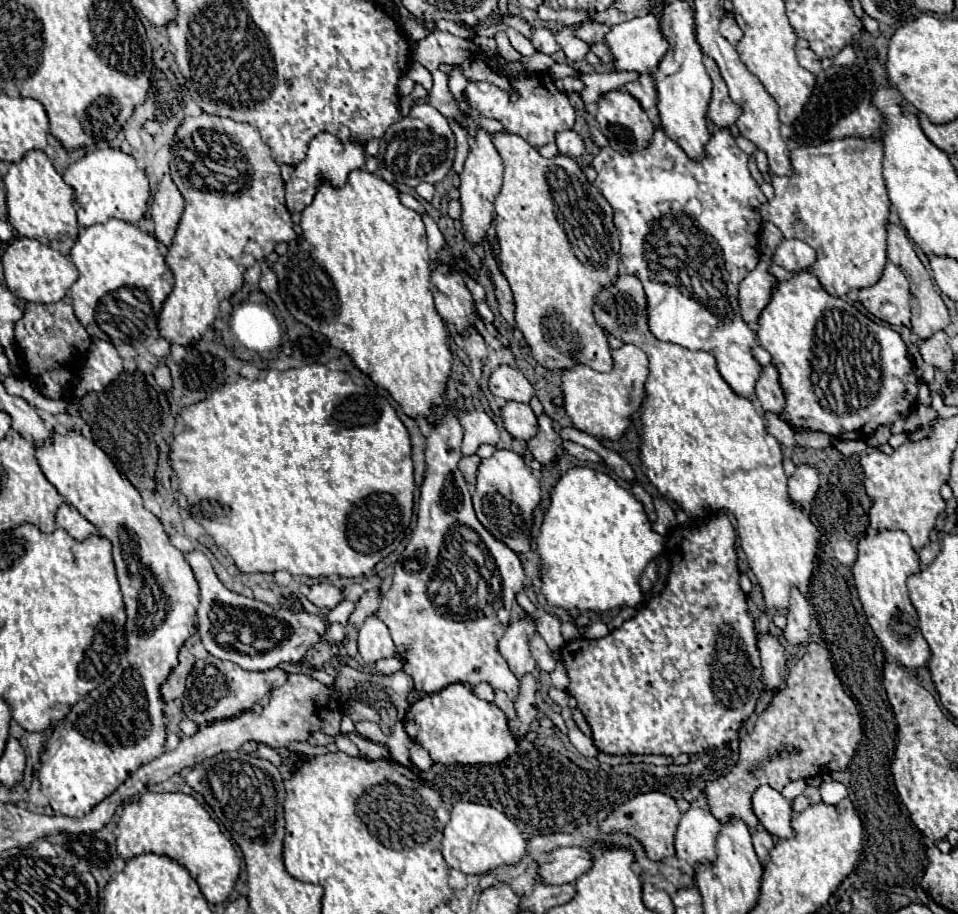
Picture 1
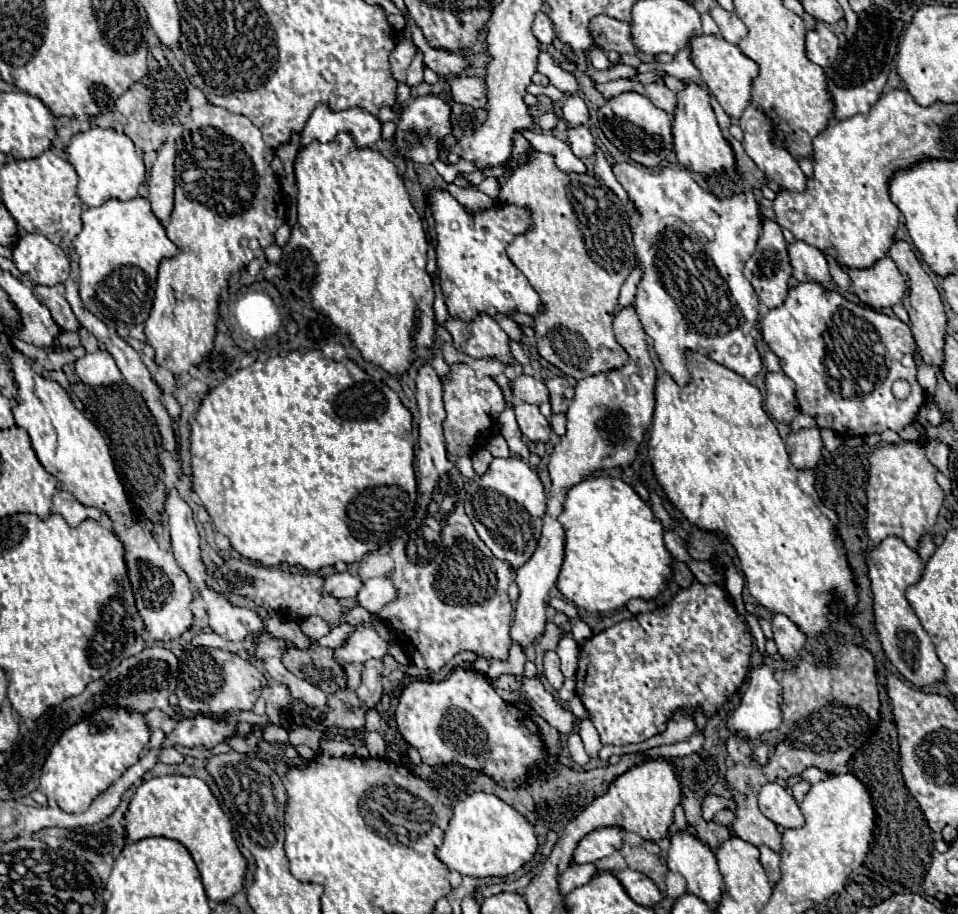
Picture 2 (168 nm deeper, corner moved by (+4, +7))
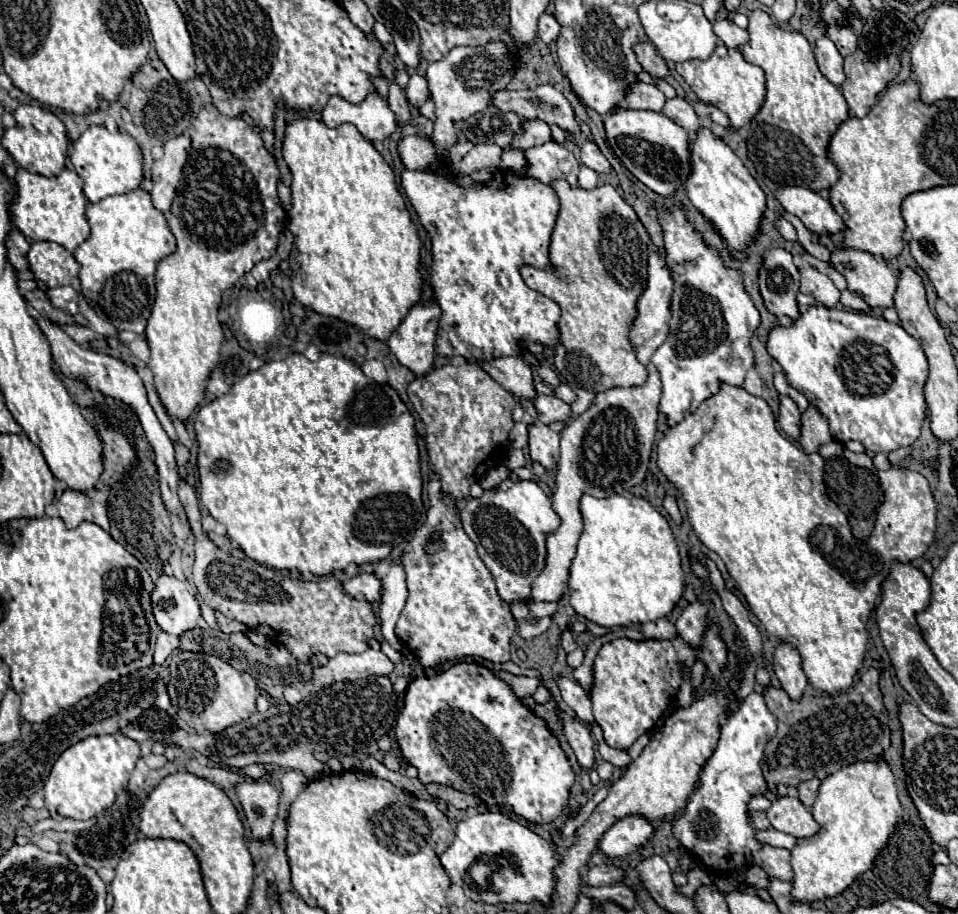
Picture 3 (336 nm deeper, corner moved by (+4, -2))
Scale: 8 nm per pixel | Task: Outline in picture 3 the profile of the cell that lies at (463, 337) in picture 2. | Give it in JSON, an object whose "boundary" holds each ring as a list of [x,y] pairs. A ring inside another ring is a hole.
{"boundary":[[[499,358],[481,364],[485,372],[491,374],[495,382],[499,382],[507,392],[521,400],[533,400],[537,390],[533,386],[533,372],[531,366],[521,358]]]}

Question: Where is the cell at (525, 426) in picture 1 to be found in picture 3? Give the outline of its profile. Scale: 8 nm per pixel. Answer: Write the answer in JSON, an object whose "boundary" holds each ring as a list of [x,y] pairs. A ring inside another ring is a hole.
{"boundary":[[[545,424],[529,426],[529,450],[531,460],[539,462],[547,470],[555,468],[559,462],[559,434],[551,432]]]}

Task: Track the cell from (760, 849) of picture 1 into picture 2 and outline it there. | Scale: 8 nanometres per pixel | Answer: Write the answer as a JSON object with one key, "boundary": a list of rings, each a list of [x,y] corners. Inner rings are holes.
{"boundary":[[[761,845],[759,851],[761,851],[761,857],[759,857],[759,859],[761,859],[761,865],[763,865],[765,871],[767,871],[769,881],[771,881],[771,883],[777,883],[777,879],[781,877],[781,871],[779,871],[779,855],[777,855],[773,849],[765,847],[765,845]]]}

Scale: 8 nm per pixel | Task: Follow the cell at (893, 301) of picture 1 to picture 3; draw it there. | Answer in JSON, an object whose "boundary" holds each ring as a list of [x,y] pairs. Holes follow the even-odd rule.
{"boundary":[[[837,248],[831,252],[829,264],[845,276],[847,290],[861,296],[871,308],[893,306],[897,276],[883,258],[853,248]]]}

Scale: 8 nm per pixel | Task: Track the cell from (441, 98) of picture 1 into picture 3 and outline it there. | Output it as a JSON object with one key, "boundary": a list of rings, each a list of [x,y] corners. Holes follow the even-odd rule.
{"boundary":[[[549,84],[535,90],[497,92],[497,96],[493,96],[493,104],[501,110],[515,110],[525,120],[543,120],[547,124],[557,124],[569,134],[581,134],[571,104],[559,90]]]}

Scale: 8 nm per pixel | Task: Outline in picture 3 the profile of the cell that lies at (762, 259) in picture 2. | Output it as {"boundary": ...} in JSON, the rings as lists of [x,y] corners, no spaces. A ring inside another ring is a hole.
{"boundary":[[[773,248],[765,254],[765,262],[759,272],[759,288],[765,306],[775,316],[787,316],[791,320],[799,318],[799,270],[787,250]]]}

